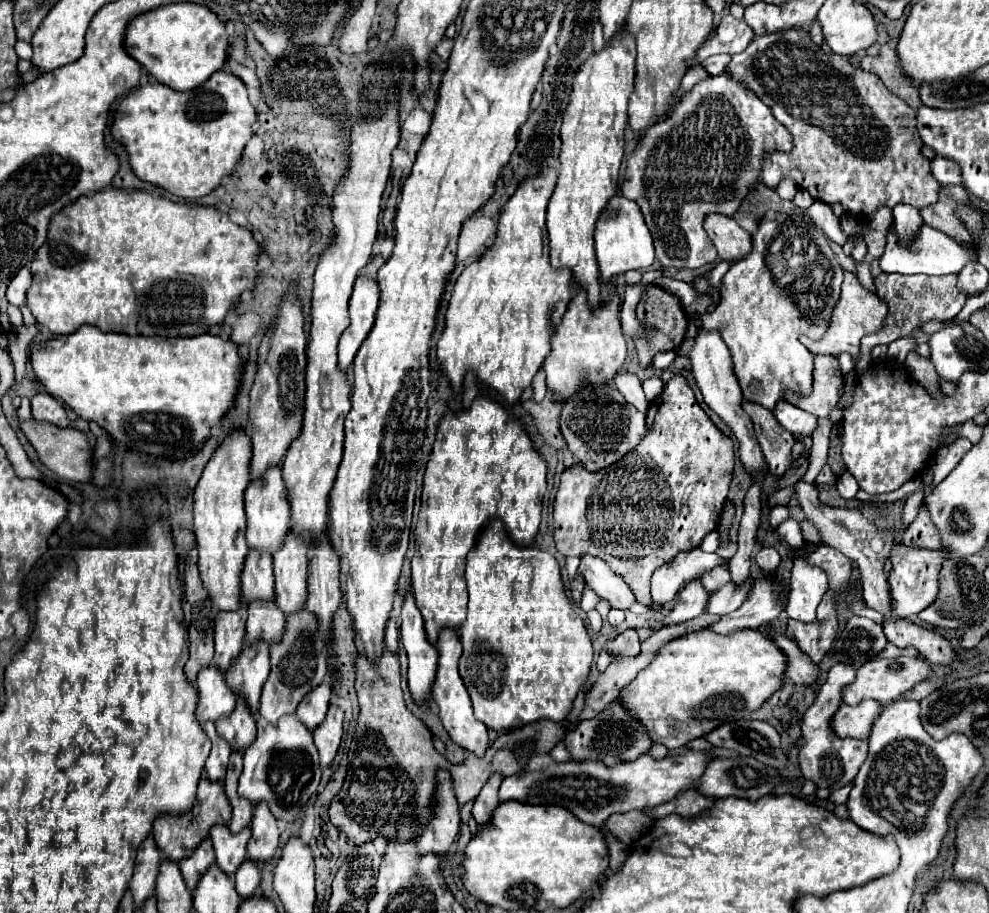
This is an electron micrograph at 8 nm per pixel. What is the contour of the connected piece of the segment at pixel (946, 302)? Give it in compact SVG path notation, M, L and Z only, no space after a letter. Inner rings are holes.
M880 274L874 278L876 294L888 304L888 316L880 332L864 336L860 342L860 356L856 372L866 372L872 362L872 348L878 344L890 344L896 338L908 336L920 324L930 320L952 320L966 302L966 294L956 288L956 276L902 276L902 274Z

